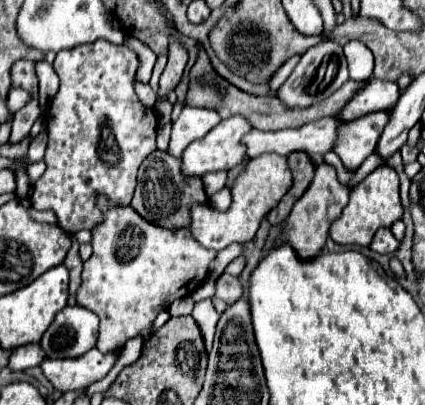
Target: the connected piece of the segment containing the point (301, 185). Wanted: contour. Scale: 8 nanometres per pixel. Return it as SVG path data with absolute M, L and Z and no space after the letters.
M294 151L290 153L288 157L288 167L292 171L292 187L288 189L288 193L280 199L280 205L274 207L274 211L268 213L268 221L270 225L278 225L282 223L290 211L292 211L292 205L302 197L302 193L308 189L312 177L314 177L314 171L316 171L316 165L314 161L310 159L310 155L306 155L306 151Z

